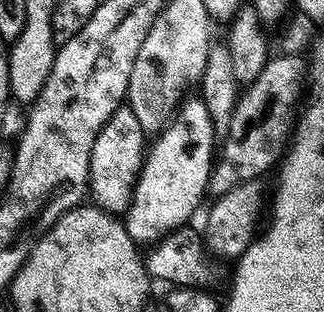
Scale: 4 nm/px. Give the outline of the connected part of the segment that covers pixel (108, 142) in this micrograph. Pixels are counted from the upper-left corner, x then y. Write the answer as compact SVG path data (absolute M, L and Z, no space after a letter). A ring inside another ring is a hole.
M127 105L120 106L102 125L98 137L94 141L94 149L90 153L90 191L96 199L95 206L113 213L128 210L132 200L132 191L136 187L136 177L140 174L140 166L146 154L146 132L138 123L134 110Z

